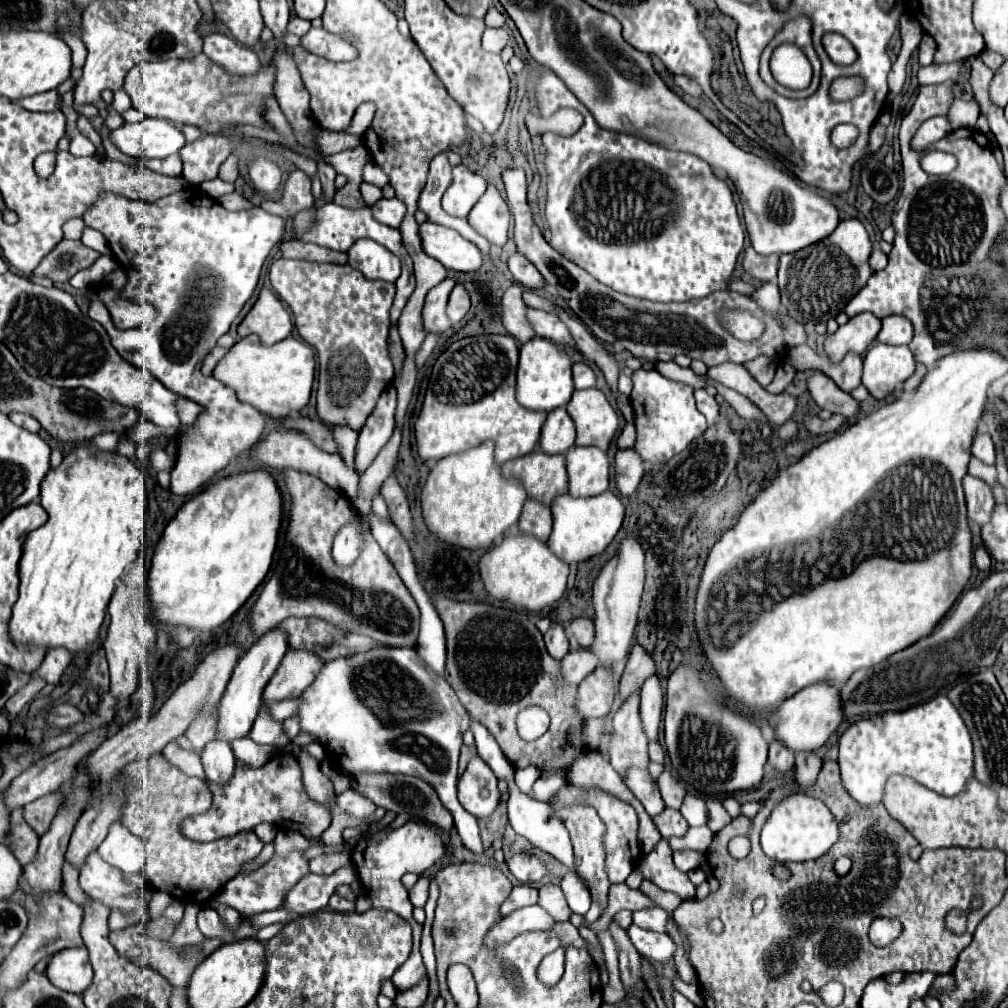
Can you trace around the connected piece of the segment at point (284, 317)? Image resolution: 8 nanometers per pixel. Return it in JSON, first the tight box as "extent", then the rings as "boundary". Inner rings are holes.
{"extent":[238,289,292,345],"boundary":[[[262,289],[258,301],[250,309],[250,313],[238,325],[238,335],[246,337],[250,333],[258,335],[262,345],[274,345],[286,339],[292,331],[292,319],[284,303],[270,291]]]}

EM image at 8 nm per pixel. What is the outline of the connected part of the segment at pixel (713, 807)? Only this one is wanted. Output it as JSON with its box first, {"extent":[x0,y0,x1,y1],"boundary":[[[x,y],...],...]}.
{"extent":[706,799,732,833],"boundary":[[[708,799],[706,801],[706,805],[708,805],[708,827],[714,831],[714,833],[718,833],[722,827],[726,827],[730,821],[732,821],[732,817],[726,813],[726,809],[722,807],[722,803],[720,803],[720,799]]]}

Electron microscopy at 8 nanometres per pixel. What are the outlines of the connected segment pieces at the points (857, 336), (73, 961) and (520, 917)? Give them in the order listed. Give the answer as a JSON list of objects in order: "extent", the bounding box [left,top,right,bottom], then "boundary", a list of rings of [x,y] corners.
[{"extent":[824,313,880,363],"boundary":[[[860,313],[852,317],[846,325],[840,325],[836,333],[828,335],[824,341],[824,353],[832,363],[844,359],[846,353],[854,351],[862,355],[880,331],[880,319],[872,313]]]},{"extent":[46,947,94,993],"boundary":[[[84,947],[58,951],[58,955],[50,957],[46,975],[52,985],[70,993],[84,993],[94,977]]]},{"extent":[486,905,554,947],"boundary":[[[532,905],[524,909],[516,909],[508,917],[504,917],[486,937],[486,945],[494,947],[498,943],[506,943],[518,933],[524,931],[538,931],[538,929],[552,929],[554,927],[554,917],[548,911],[542,911],[542,907]]]}]

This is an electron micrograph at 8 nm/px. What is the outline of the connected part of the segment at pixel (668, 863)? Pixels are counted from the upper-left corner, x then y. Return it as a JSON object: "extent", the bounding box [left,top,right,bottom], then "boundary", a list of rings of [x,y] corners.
{"extent":[640,839,696,899],"boundary":[[[668,839],[658,841],[652,853],[644,857],[640,869],[644,877],[650,879],[654,885],[658,885],[662,891],[672,891],[680,895],[682,899],[692,899],[696,893],[696,887],[690,883],[688,875],[674,867],[672,849],[668,845]]]}

